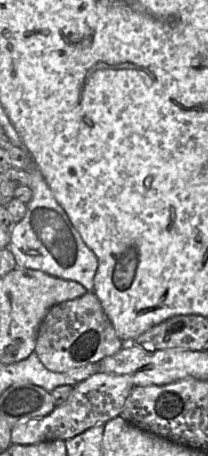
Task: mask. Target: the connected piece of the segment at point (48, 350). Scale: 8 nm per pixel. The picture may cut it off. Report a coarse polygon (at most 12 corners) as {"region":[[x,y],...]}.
{"region":[[93,291],[51,307],[35,352],[52,372],[118,353]]}

